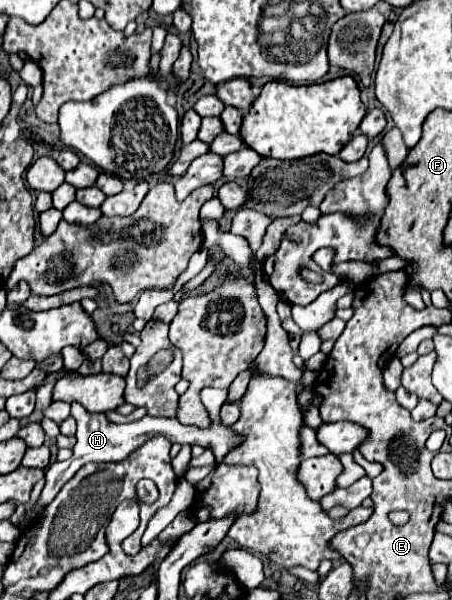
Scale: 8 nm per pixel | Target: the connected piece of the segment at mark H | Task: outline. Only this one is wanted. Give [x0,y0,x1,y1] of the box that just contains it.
[35,389,241,507]

